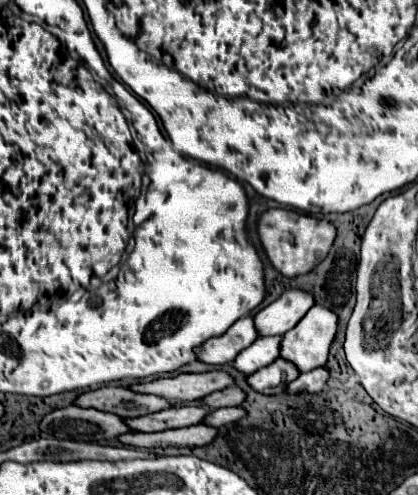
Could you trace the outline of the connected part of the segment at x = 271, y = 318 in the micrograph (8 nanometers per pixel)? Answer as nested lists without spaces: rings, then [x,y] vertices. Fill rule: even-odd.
[[[291,288],[291,290],[283,292],[275,302],[271,302],[269,306],[261,308],[255,314],[257,332],[261,336],[285,334],[307,314],[307,310],[313,304],[315,304],[313,294],[309,294],[301,288]]]

